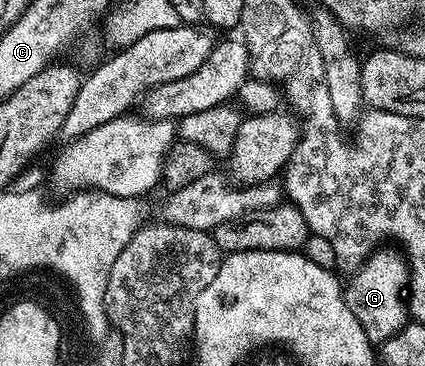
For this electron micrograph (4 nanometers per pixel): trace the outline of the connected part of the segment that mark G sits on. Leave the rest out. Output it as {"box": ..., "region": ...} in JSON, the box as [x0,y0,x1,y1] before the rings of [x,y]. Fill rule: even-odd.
{"box":[343,248,409,348],"region":[[[380,248],[366,258],[363,265],[350,275],[351,278],[343,286],[343,299],[357,316],[357,324],[361,324],[365,336],[372,346],[379,348],[388,342],[397,332],[401,332],[409,321],[409,306],[399,293],[409,286],[409,267],[406,259],[393,248]]]}

